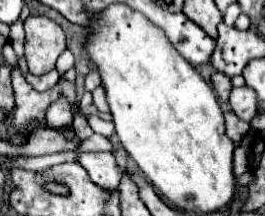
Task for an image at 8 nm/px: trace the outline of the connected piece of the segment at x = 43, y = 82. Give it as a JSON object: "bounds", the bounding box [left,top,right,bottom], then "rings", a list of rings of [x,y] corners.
{"bounds":[24,69,59,92],"rings":[[[56,69],[41,75],[34,76],[31,73],[24,74],[25,79],[39,92],[52,88],[59,80],[59,75]]]}

